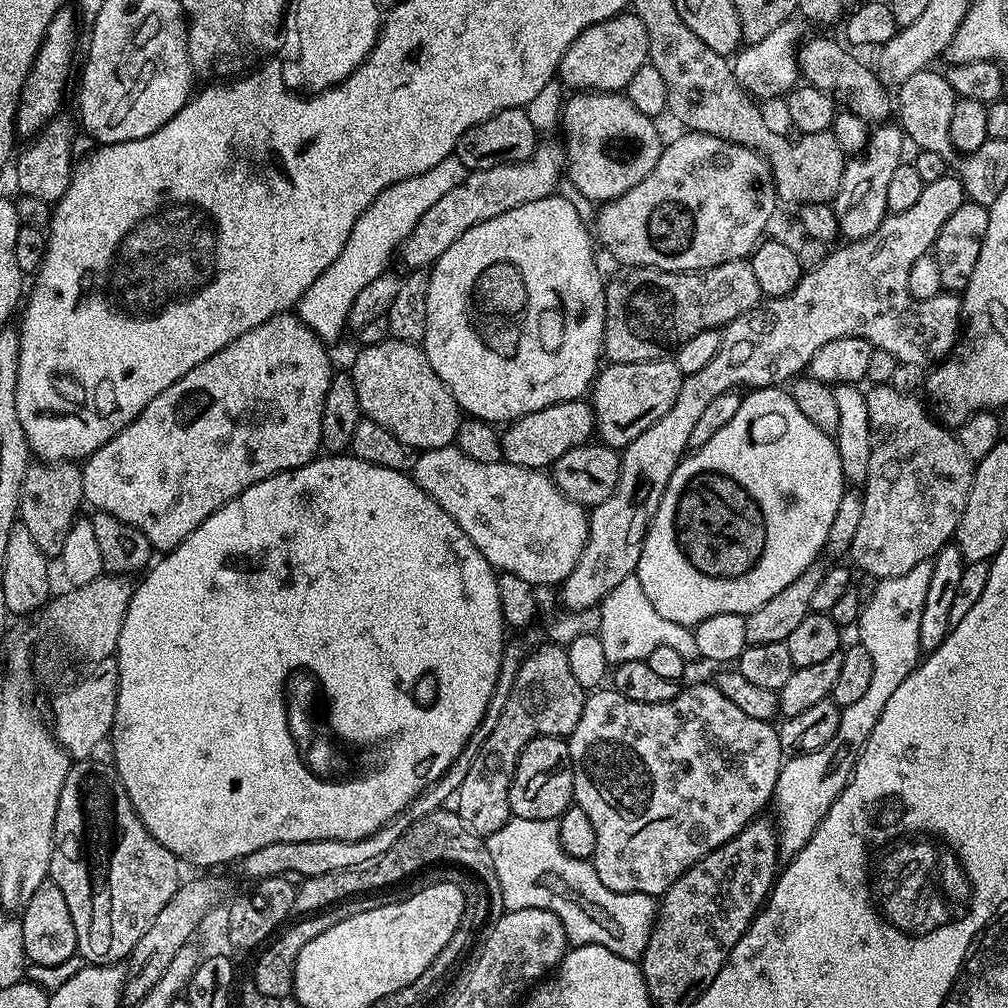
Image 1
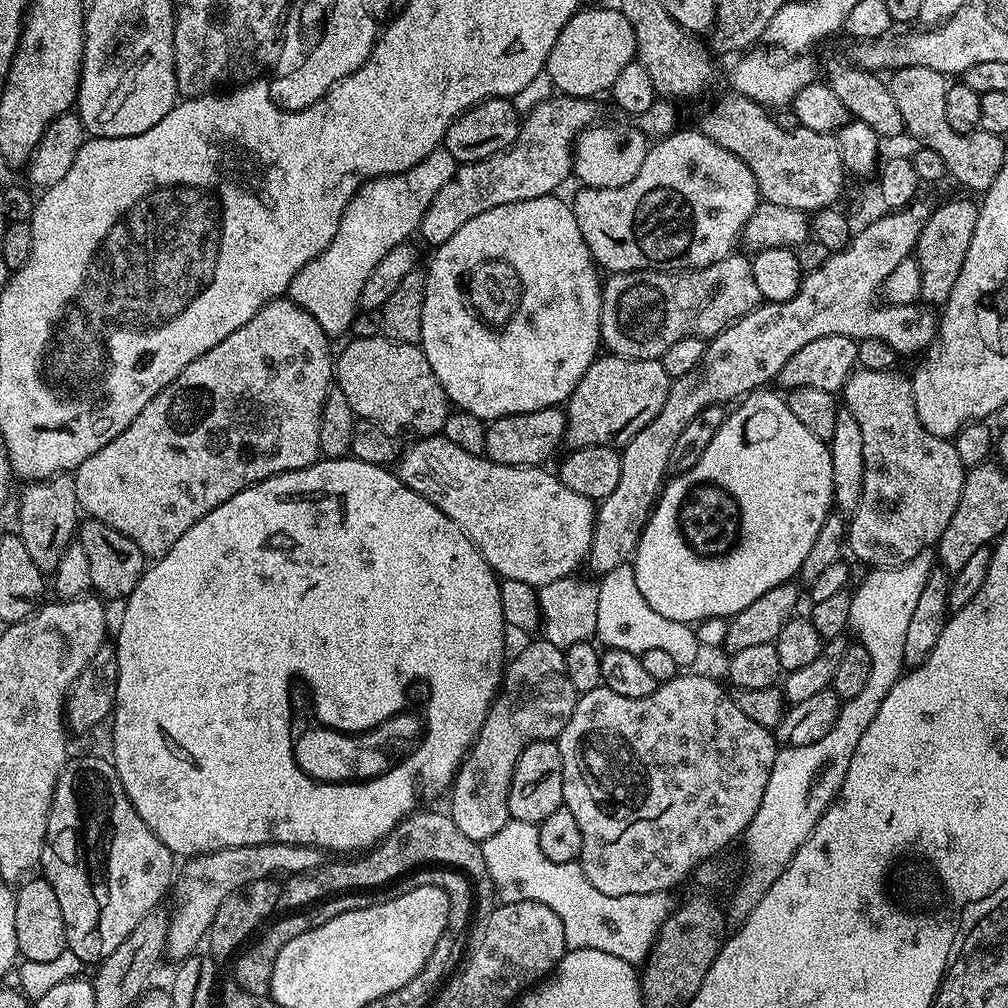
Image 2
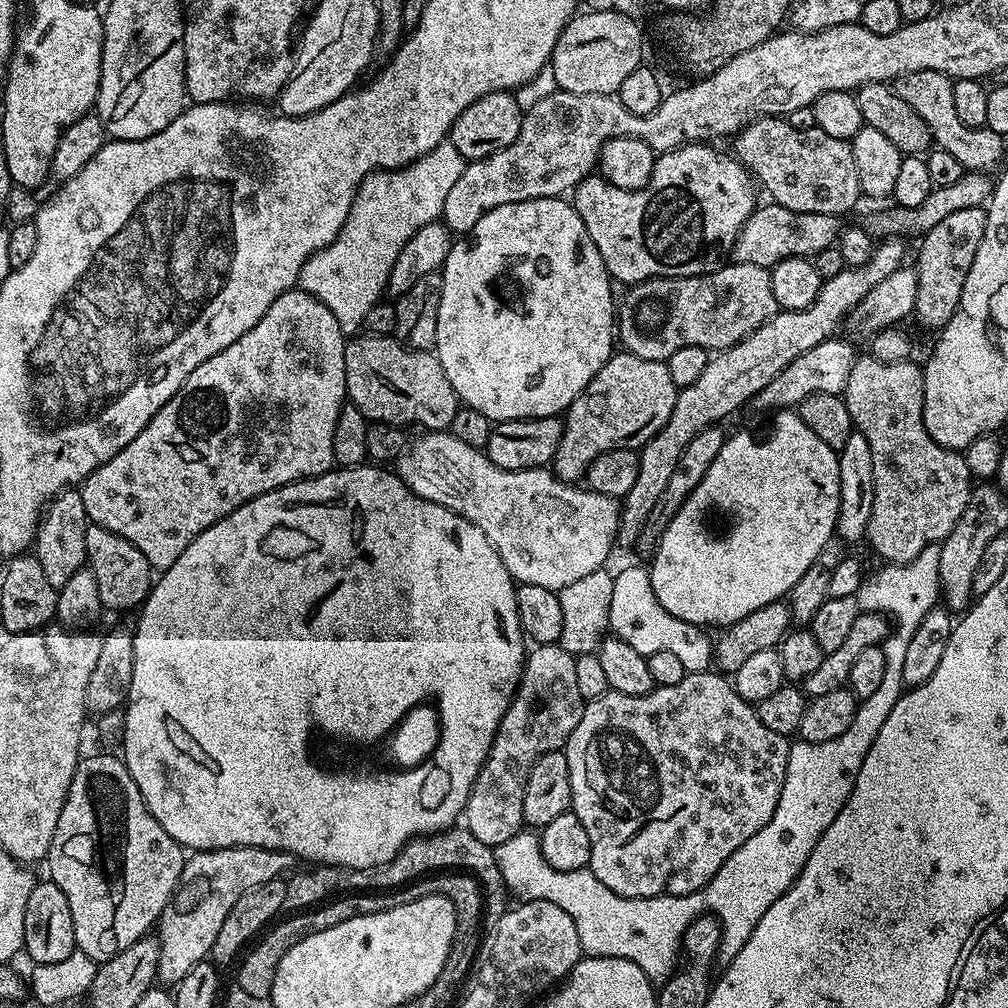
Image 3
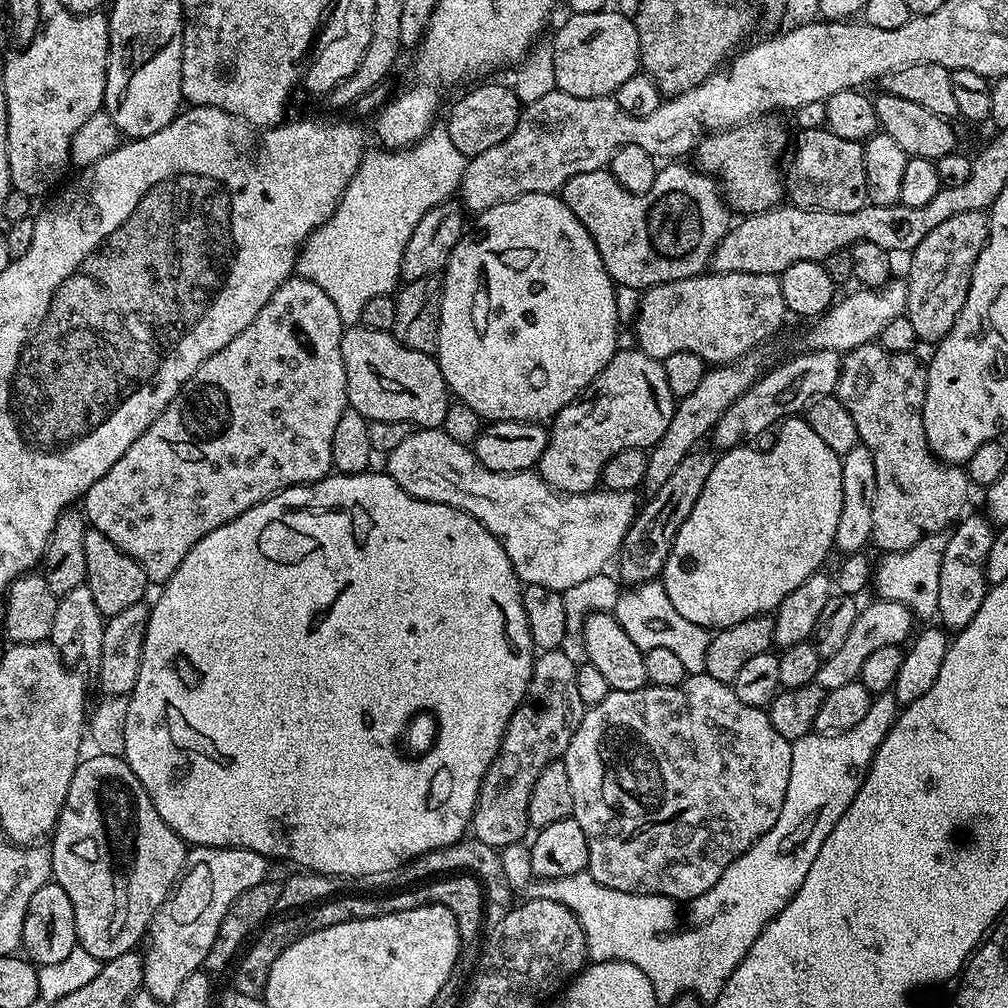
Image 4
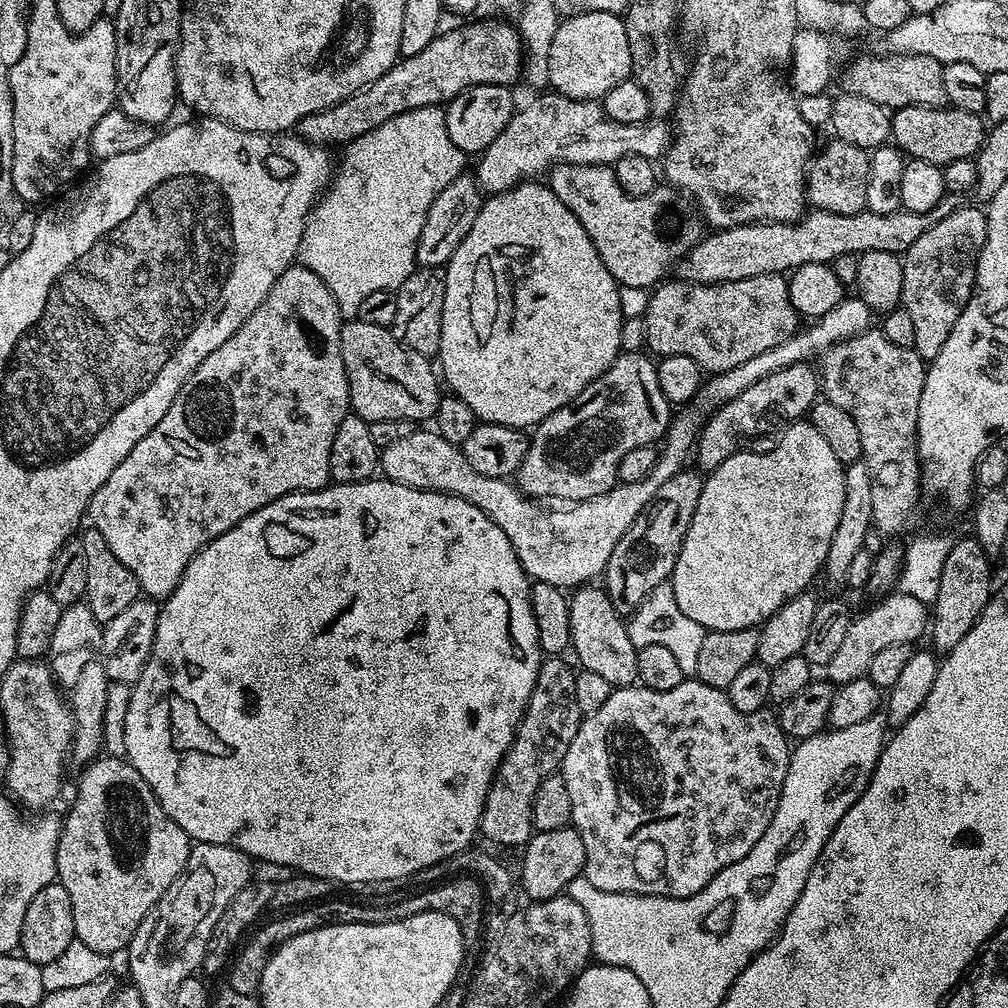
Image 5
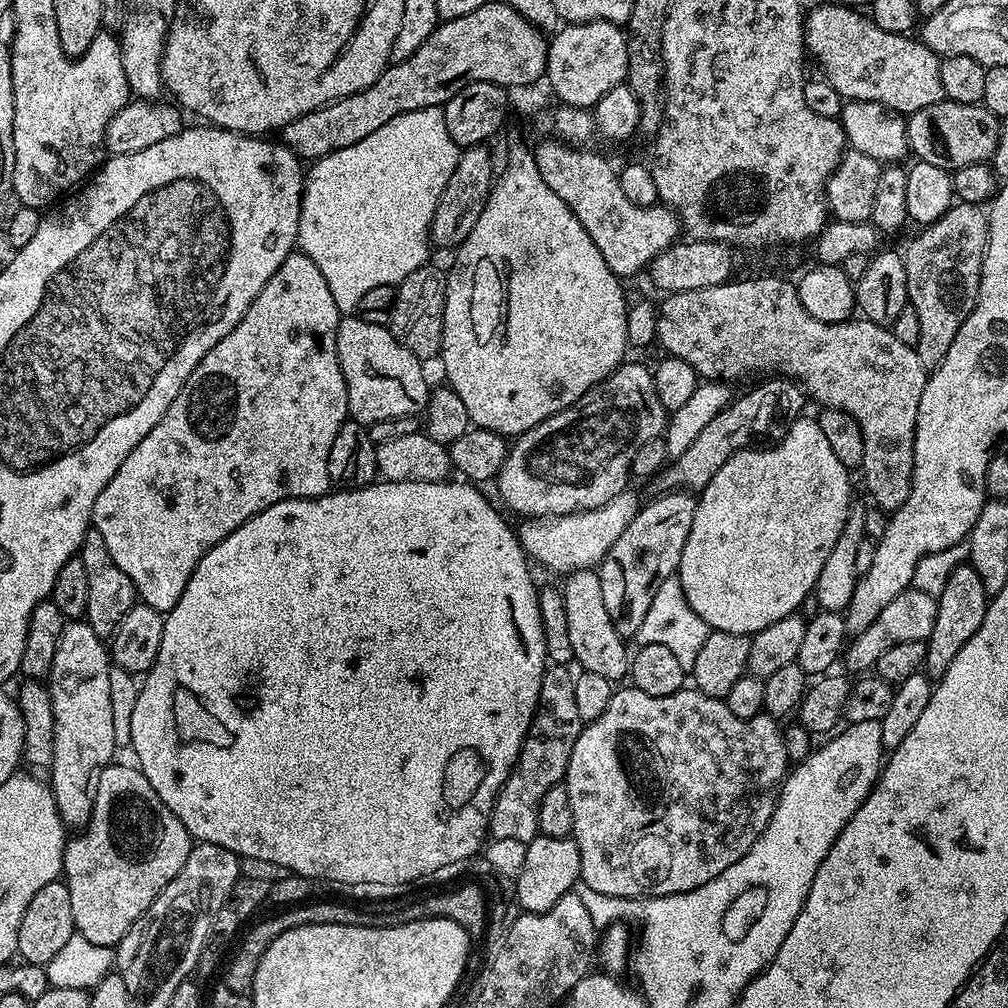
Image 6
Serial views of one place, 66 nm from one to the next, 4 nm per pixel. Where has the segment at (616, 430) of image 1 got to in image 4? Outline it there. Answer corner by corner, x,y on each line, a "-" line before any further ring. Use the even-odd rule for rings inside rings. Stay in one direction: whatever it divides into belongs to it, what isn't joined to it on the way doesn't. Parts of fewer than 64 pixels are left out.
631,347
625,352
624,349
617,351
609,364
596,375
594,382
586,385
584,391
551,421
548,445
540,459
538,475
561,494
593,491
601,483
606,462
610,462
614,454
623,448
651,449
662,438
662,434
666,434
666,426
670,426
678,400
670,390
670,382
666,382
664,365
641,352
639,347

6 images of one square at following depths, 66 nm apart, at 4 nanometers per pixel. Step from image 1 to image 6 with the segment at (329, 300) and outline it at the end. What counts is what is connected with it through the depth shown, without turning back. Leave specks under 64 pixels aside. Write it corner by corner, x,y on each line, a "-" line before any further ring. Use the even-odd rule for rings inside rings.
443,107
423,108
390,118
386,126
362,138
362,142
354,142
346,150
334,150
334,154
326,154
307,169
296,242
299,251
314,258
318,270
322,270
322,278
334,294
334,306
341,314
355,313
362,297
374,286
398,286
414,270
429,263
432,219
461,151
450,138
450,130
446,130

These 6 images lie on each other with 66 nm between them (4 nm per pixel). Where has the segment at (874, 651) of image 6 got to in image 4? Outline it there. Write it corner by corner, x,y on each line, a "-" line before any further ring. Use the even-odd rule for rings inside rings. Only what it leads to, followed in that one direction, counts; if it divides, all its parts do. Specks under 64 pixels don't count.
876,598
873,601
873,604
868,604
865,608
863,605
857,611
854,626
850,629
846,642
842,642
841,648
836,653
823,657
815,679
815,683
821,688
838,690
838,686
846,686
851,680
859,680
862,662
866,662
866,658
874,654
874,650
879,650
882,646
903,645
913,635
914,617
906,606
893,600

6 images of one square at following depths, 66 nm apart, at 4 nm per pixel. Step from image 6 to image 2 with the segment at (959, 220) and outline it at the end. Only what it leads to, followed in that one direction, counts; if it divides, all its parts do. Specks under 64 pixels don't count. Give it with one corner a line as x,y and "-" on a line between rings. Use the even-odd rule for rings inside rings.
954,200
942,208
937,207
920,233
915,255
923,271
922,300
928,306
947,305
954,286
962,274
962,266
968,257
976,227
980,221
981,209
972,200

